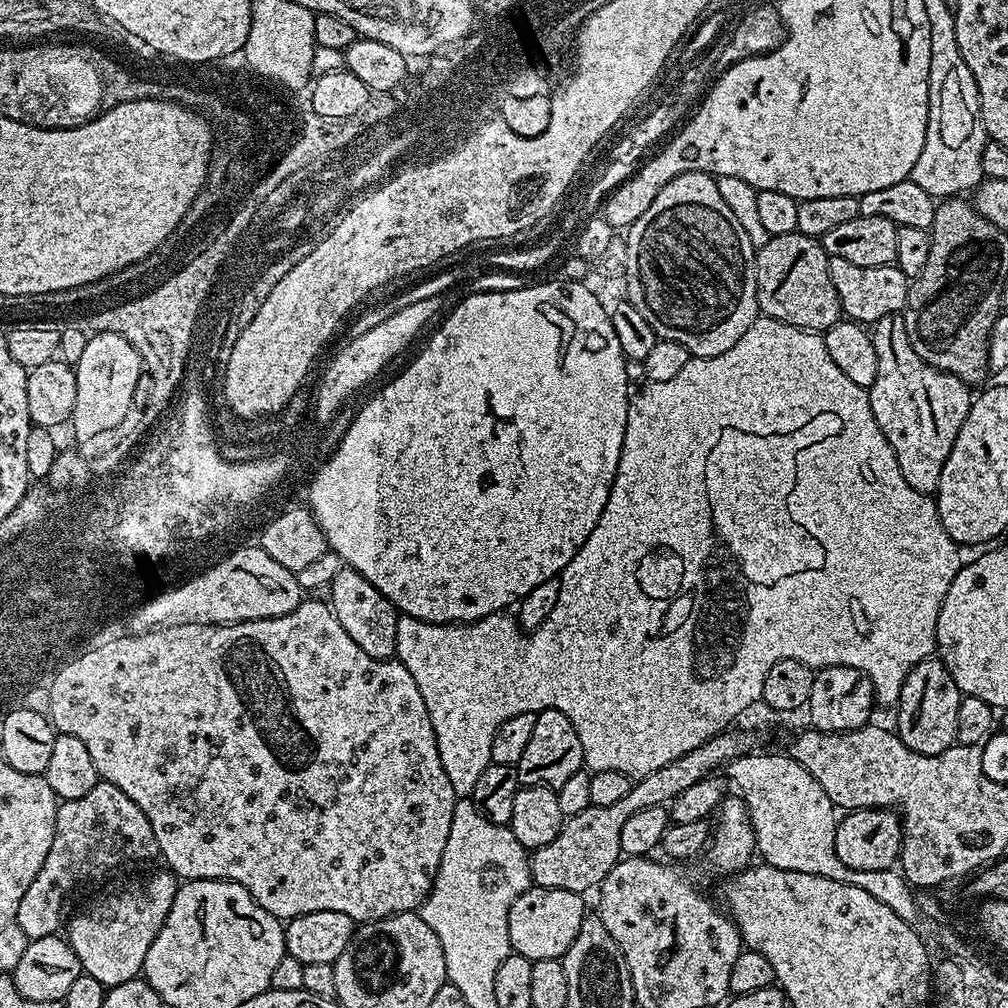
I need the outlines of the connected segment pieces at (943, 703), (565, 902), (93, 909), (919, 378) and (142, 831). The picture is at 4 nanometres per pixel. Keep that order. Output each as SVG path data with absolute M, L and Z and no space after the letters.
M929 658L918 662L906 674L900 691L900 703L895 731L900 741L910 750L927 756L942 754L942 750L956 743L958 730L958 706L962 693L952 677L952 671L943 659Z
M535 886L526 889L516 899L514 906L510 906L510 942L513 953L530 961L563 958L584 925L584 899L581 893L570 890Z
M171 871L156 872L133 892L120 892L105 900L96 900L85 912L80 912L68 924L66 939L74 950L81 969L98 978L108 988L127 980L135 980L144 971L146 954L154 942L170 906L176 897L177 877Z
M891 312L876 321L870 335L874 354L878 354L878 378L868 392L874 418L898 458L902 478L906 478L914 490L935 493L942 466L946 466L954 438L958 438L962 422L966 422L973 397L968 396L969 389L961 380L932 368L914 354L901 313Z
M97 782L90 794L57 803L50 854L46 854L42 870L38 870L34 882L22 894L14 922L27 931L31 940L51 936L59 929L56 927L60 924L64 895L75 884L82 883L84 876L104 876L127 860L152 860L157 856L154 830L142 810L118 786Z

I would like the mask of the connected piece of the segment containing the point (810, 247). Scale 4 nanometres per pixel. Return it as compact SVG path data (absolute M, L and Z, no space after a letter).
M787 232L769 236L756 254L756 301L763 315L808 332L825 333L842 319L838 290L830 278L829 254L815 236Z

